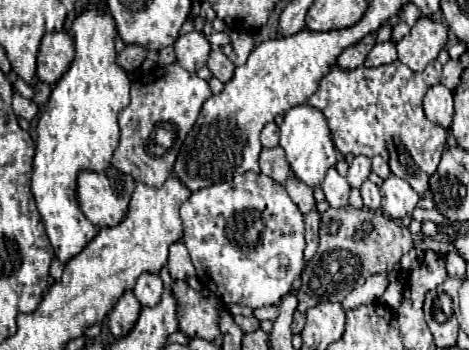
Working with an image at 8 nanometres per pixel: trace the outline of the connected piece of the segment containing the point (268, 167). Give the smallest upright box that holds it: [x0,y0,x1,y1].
[260,146,290,184]

